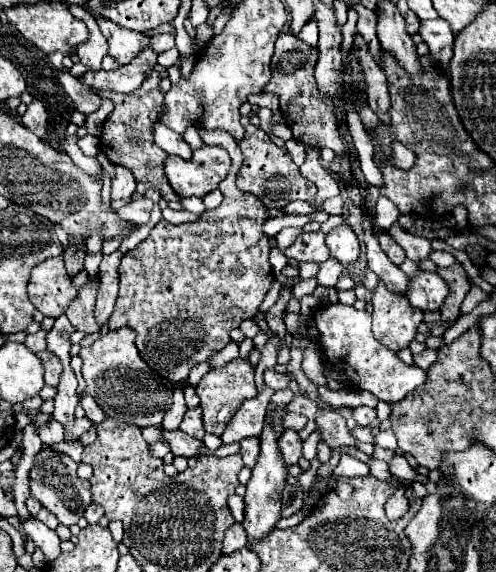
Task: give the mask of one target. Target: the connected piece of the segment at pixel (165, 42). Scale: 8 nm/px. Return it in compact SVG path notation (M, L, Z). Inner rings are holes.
M159 33L159 35L153 35L151 37L151 47L161 53L161 51L167 51L175 45L175 35L173 33Z

